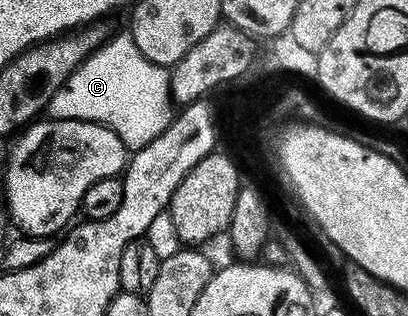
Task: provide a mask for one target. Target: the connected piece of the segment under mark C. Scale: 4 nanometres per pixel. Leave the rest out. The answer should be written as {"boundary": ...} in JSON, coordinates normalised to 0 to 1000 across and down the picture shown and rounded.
{"boundary":[[[319,104],[267,120],[172,234],[118,320],[115,367],[137,383],[240,386],[282,415],[319,478],[385,437],[426,367],[417,237],[348,177]]]}

